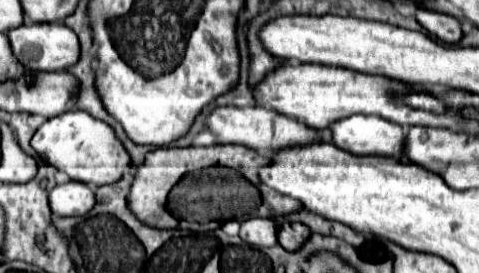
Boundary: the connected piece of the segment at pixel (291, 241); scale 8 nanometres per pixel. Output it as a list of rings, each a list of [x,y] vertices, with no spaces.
[[[283,222],[279,226],[279,244],[287,252],[301,250],[301,246],[309,240],[309,236],[311,236],[311,230],[305,224],[299,224],[299,222]]]

